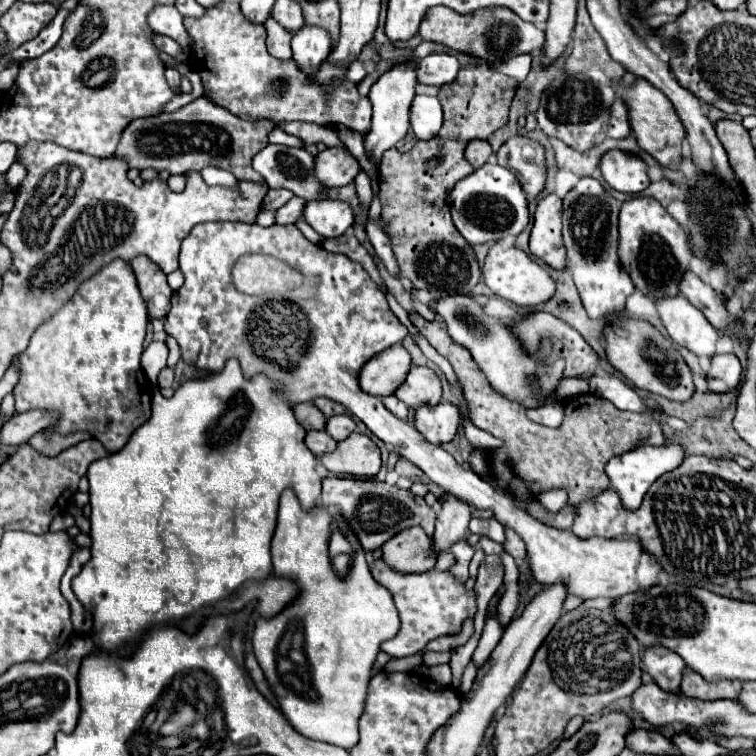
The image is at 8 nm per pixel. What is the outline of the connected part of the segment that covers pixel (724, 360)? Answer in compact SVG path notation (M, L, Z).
M724 353L712 357L712 367L708 371L708 385L714 393L726 393L740 385L742 365L734 353Z

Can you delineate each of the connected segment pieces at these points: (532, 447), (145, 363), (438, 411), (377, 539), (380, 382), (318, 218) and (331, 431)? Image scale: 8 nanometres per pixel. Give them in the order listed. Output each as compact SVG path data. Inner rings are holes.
M412 313L410 321L428 339L428 343L436 347L436 351L444 355L454 367L470 405L472 423L502 441L502 447L490 451L496 487L520 499L526 505L528 513L540 519L542 523L560 529L570 529L578 515L578 505L582 501L594 499L604 489L608 489L604 463L608 463L610 457L616 457L624 451L632 451L632 447L640 447L644 443L646 445L664 443L660 421L654 415L620 411L608 399L590 393L580 395L564 405L564 421L560 427L552 429L540 425L528 419L526 415L528 407L504 397L488 383L484 371L472 359L472 353L466 347L452 341L444 321L426 321L418 313ZM552 489L564 489L568 493L568 503L558 513L550 513L538 499L542 493Z
M152 341L142 353L142 369L152 383L156 381L158 373L166 367L166 359L168 359L168 347L164 341Z
M442 401L438 405L424 405L416 409L416 429L426 441L434 445L444 445L454 439L460 425L460 409L454 403Z
M326 477L322 481L322 499L320 507L338 507L340 515L346 519L354 535L358 537L364 551L380 549L392 535L408 527L422 527L428 535L434 533L436 513L424 503L422 497L414 497L410 491L398 489L394 485L376 481L376 479L344 479L344 477ZM428 517L428 529L426 529Z
M392 345L384 349L360 369L358 381L362 391L374 397L394 395L396 387L400 387L400 383L406 379L410 363L410 355L402 345Z
M340 199L306 201L304 219L322 237L340 237L354 223L352 205Z
M336 415L336 417L326 419L326 429L324 431L328 435L332 435L332 439L342 441L354 431L354 427L356 427L356 423L354 423L354 419L350 415Z

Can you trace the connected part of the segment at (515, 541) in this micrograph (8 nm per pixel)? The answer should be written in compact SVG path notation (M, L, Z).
M508 533L508 553L510 553L514 559L524 559L524 543L520 543L518 535Z

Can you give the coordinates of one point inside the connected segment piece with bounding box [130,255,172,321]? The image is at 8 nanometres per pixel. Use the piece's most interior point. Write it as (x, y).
(156, 292)

